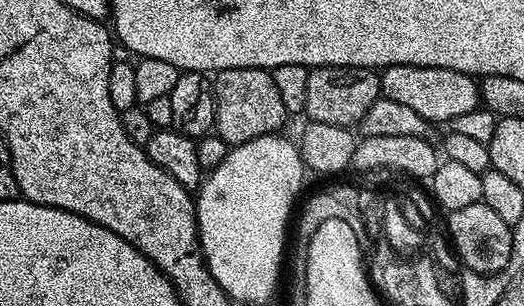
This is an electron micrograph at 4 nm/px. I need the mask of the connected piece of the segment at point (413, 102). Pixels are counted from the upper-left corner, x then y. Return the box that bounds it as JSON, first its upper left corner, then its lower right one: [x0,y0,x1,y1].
[379,65,480,123]

